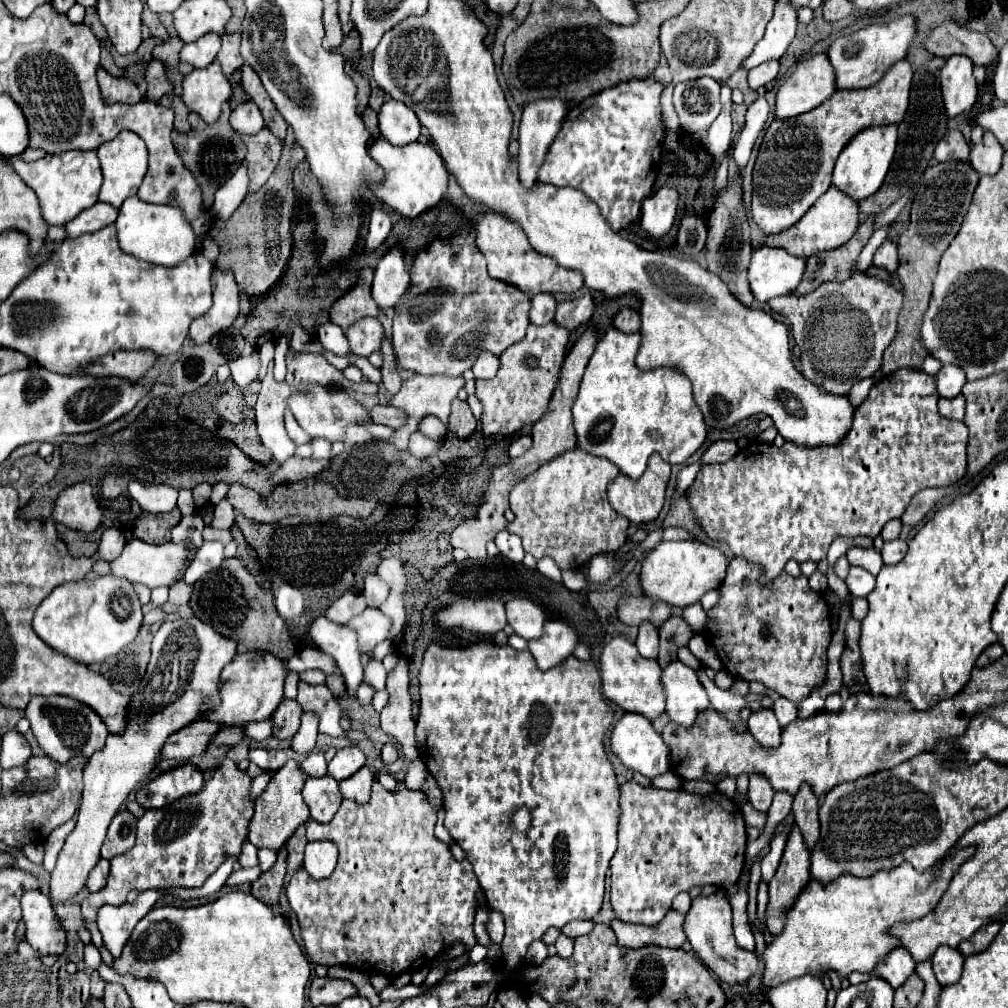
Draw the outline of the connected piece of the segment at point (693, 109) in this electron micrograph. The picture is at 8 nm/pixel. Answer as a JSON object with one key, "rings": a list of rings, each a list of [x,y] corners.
{"rings":[[[696,78],[674,86],[674,110],[680,126],[690,134],[708,130],[720,108],[720,84],[712,78]]]}

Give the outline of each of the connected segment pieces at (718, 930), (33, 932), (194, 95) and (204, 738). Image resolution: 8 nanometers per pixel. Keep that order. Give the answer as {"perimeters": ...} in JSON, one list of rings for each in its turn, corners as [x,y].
{"perimeters":[[[[718,890],[710,896],[698,896],[692,900],[690,910],[686,912],[684,932],[692,950],[702,958],[702,962],[724,982],[728,984],[742,984],[750,976],[760,974],[760,960],[756,952],[748,952],[738,948],[732,932],[732,908],[728,908],[728,900],[724,900],[724,892]]],[[[38,890],[22,894],[22,922],[26,926],[26,942],[38,956],[60,956],[66,950],[66,930],[58,924],[46,894]]],[[[218,60],[202,70],[192,70],[188,76],[184,76],[184,104],[190,112],[200,114],[200,118],[208,124],[218,120],[222,102],[228,102],[230,98],[232,86],[222,74]]],[[[208,720],[192,722],[168,738],[160,756],[174,758],[174,760],[188,760],[190,756],[204,754],[208,748],[208,742],[212,740],[214,732],[218,732],[218,728],[220,728],[218,724]]]]}

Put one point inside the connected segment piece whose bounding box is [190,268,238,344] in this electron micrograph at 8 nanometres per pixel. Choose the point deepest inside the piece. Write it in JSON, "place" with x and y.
{"place":[221,315]}

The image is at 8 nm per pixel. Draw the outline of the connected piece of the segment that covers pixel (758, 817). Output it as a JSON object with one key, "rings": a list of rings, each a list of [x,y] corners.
{"rings":[[[746,803],[741,807],[742,816],[747,826],[757,827],[761,834],[766,825],[767,813],[758,812],[752,808],[750,803]]]}

